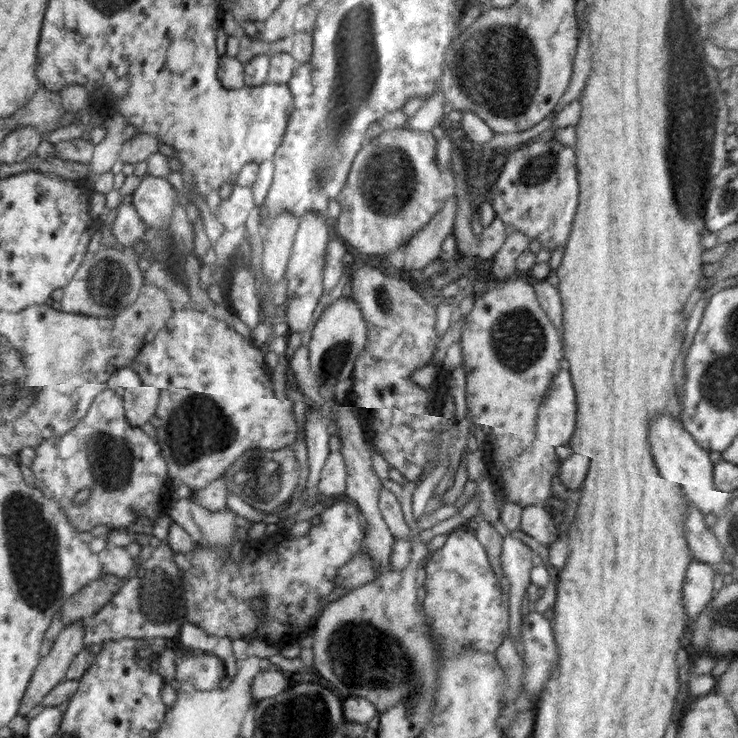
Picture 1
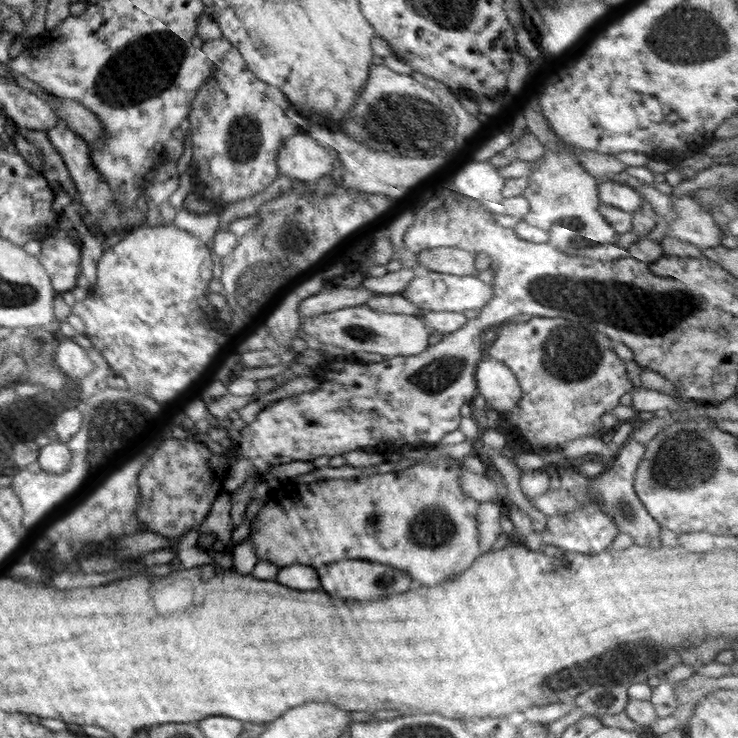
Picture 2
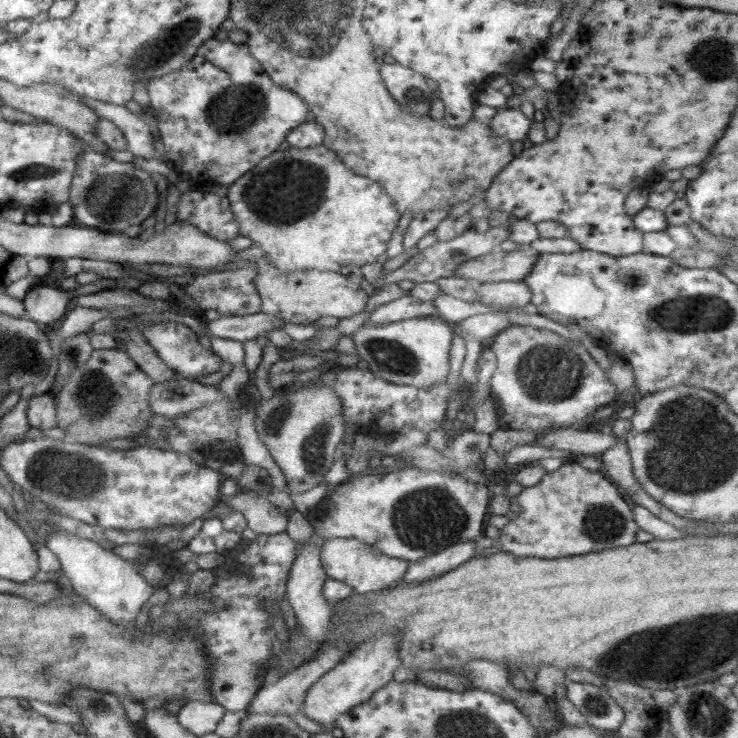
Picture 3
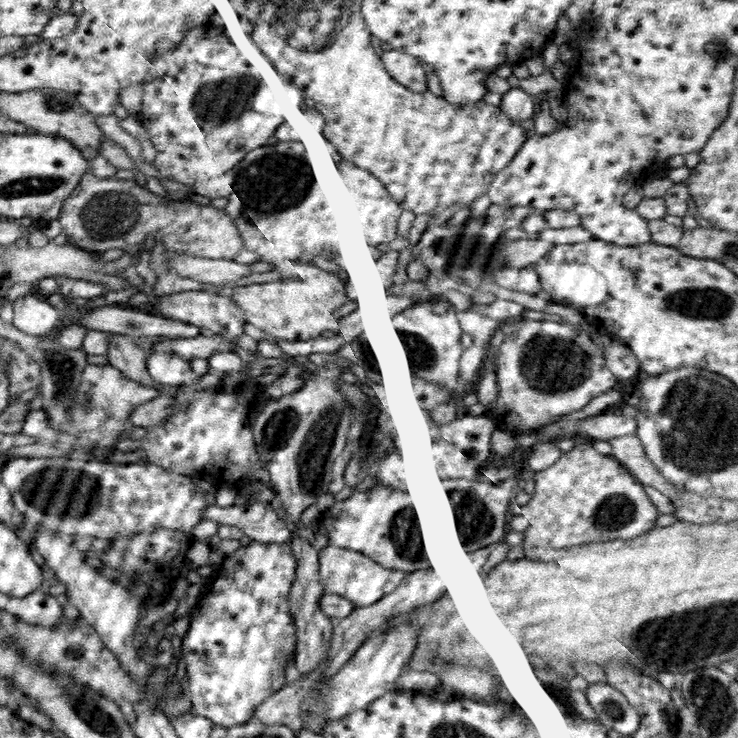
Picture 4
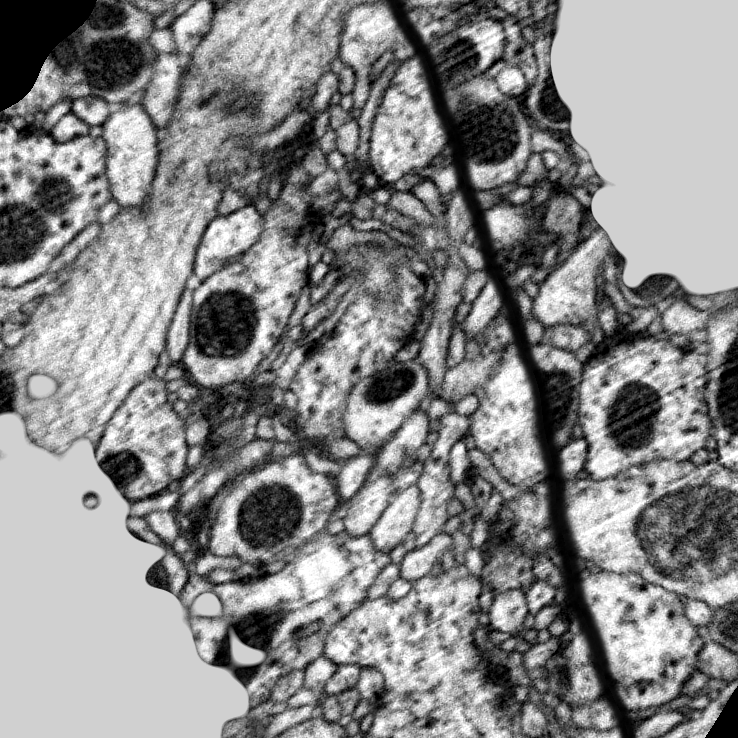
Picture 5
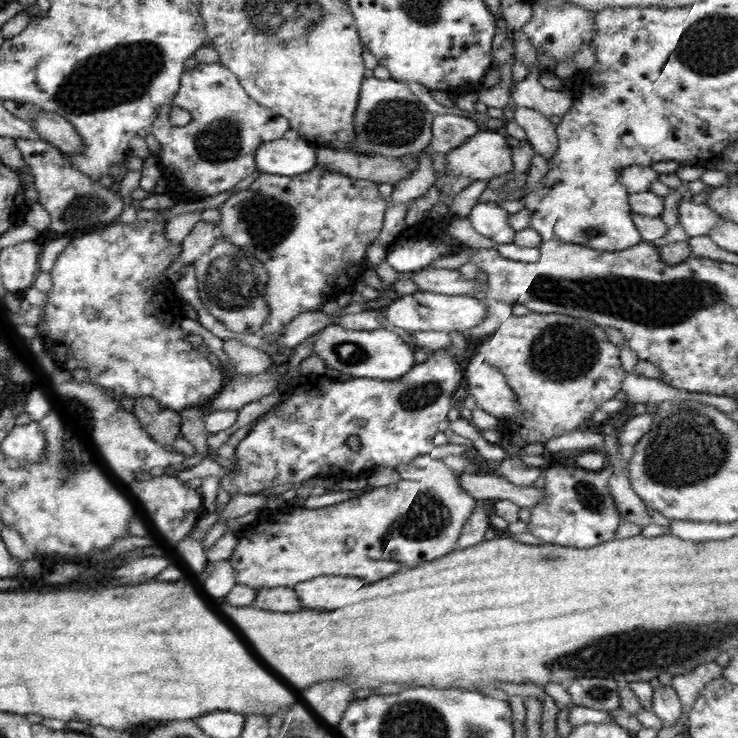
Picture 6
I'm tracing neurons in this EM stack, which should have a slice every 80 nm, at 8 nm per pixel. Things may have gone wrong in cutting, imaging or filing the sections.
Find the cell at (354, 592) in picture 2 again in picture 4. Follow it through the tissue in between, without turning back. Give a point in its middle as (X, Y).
(344, 574)

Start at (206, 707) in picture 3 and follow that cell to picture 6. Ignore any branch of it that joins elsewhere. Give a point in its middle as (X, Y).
(227, 728)

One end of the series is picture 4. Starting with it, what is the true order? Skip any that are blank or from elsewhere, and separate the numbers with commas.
4, 3, 5, 1, 6, 2

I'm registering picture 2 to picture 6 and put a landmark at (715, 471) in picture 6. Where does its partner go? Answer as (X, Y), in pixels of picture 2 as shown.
(717, 479)

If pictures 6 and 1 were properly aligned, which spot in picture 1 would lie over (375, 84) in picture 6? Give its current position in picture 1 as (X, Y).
(68, 300)

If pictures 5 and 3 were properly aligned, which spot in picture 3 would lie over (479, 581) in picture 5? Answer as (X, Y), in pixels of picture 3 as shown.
(497, 170)

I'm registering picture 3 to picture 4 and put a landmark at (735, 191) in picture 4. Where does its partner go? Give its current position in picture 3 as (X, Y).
(733, 203)

